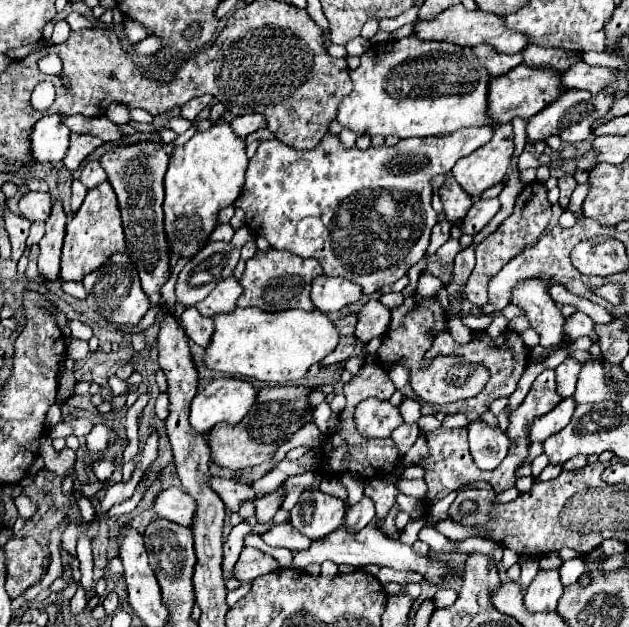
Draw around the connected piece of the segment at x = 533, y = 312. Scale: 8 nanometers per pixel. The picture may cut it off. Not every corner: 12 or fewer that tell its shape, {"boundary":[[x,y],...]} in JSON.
{"boundary":[[524,279],[512,305],[528,317],[542,347],[564,341],[560,307],[546,281]]}

